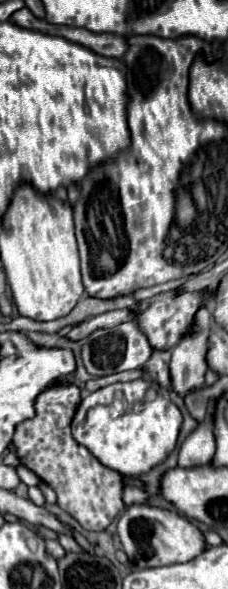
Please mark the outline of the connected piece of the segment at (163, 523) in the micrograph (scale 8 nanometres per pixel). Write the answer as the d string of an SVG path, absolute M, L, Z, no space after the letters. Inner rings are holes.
M133 504L121 514L117 522L117 534L125 554L129 556L129 562L137 568L157 568L177 562L189 562L193 560L193 556L199 556L207 546L203 532L187 518L171 510L161 510L143 504Z

